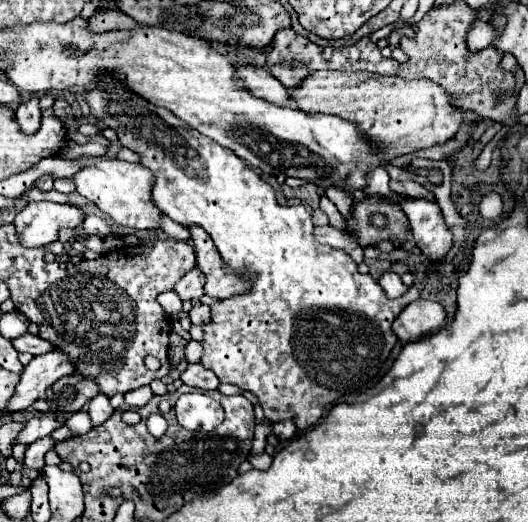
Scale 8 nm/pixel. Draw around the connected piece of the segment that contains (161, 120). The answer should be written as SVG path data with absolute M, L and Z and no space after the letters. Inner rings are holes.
M104 77L96 89L86 93L86 101L98 123L112 127L118 133L118 141L138 153L142 165L156 177L152 189L154 205L184 227L202 227L216 243L222 259L238 273L246 273L254 283L248 295L210 305L212 319L204 327L204 355L200 363L214 371L220 383L230 383L254 393L270 423L290 419L300 431L306 431L318 423L328 405L338 403L338 399L346 395L368 391L370 385L380 379L380 369L398 341L390 329L392 321L410 301L420 297L416 285L412 285L406 295L388 299L378 281L358 273L356 263L348 253L320 245L314 239L314 225L304 205L278 205L272 185L262 181L260 175L248 169L230 149L186 129L182 119L166 109L156 109L120 83L116 85L112 79Z

